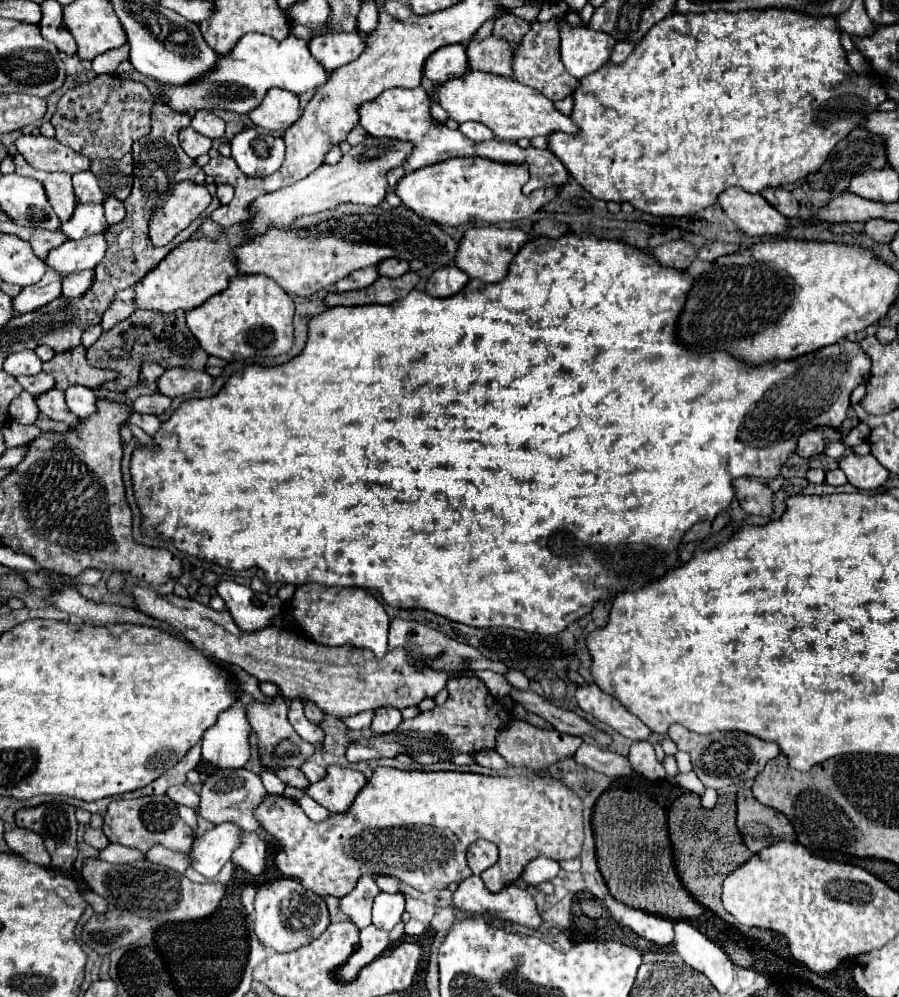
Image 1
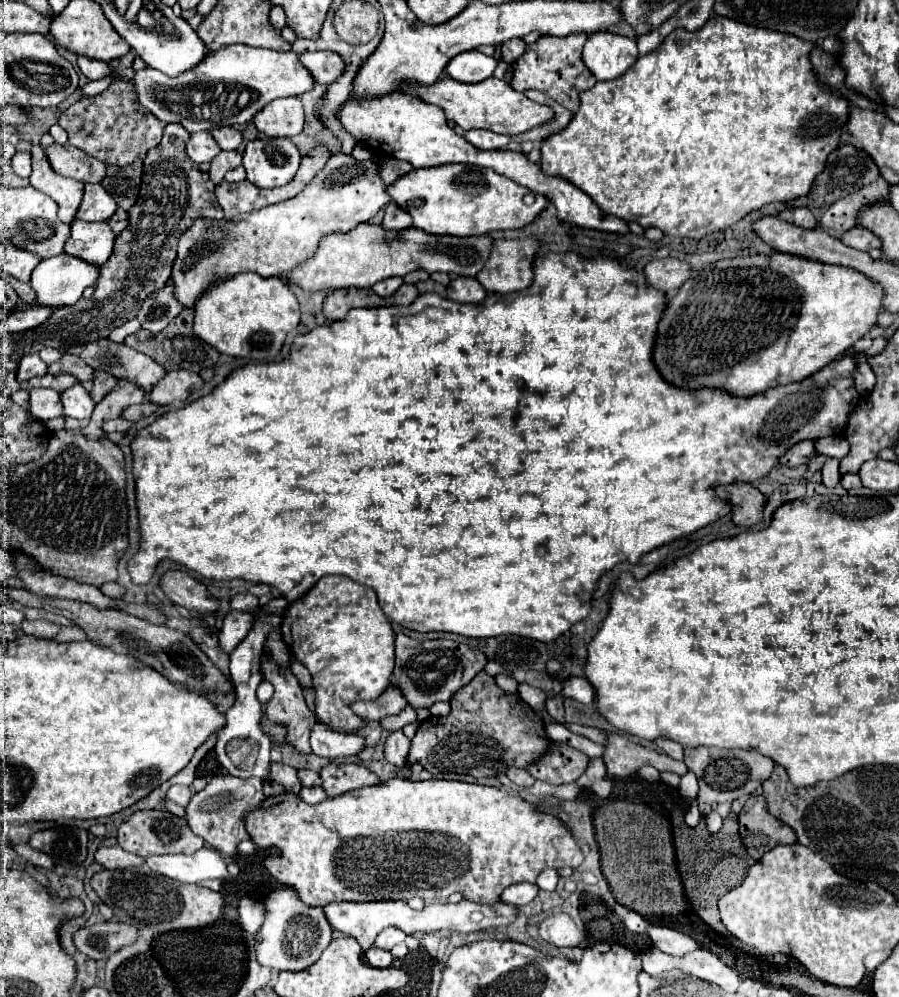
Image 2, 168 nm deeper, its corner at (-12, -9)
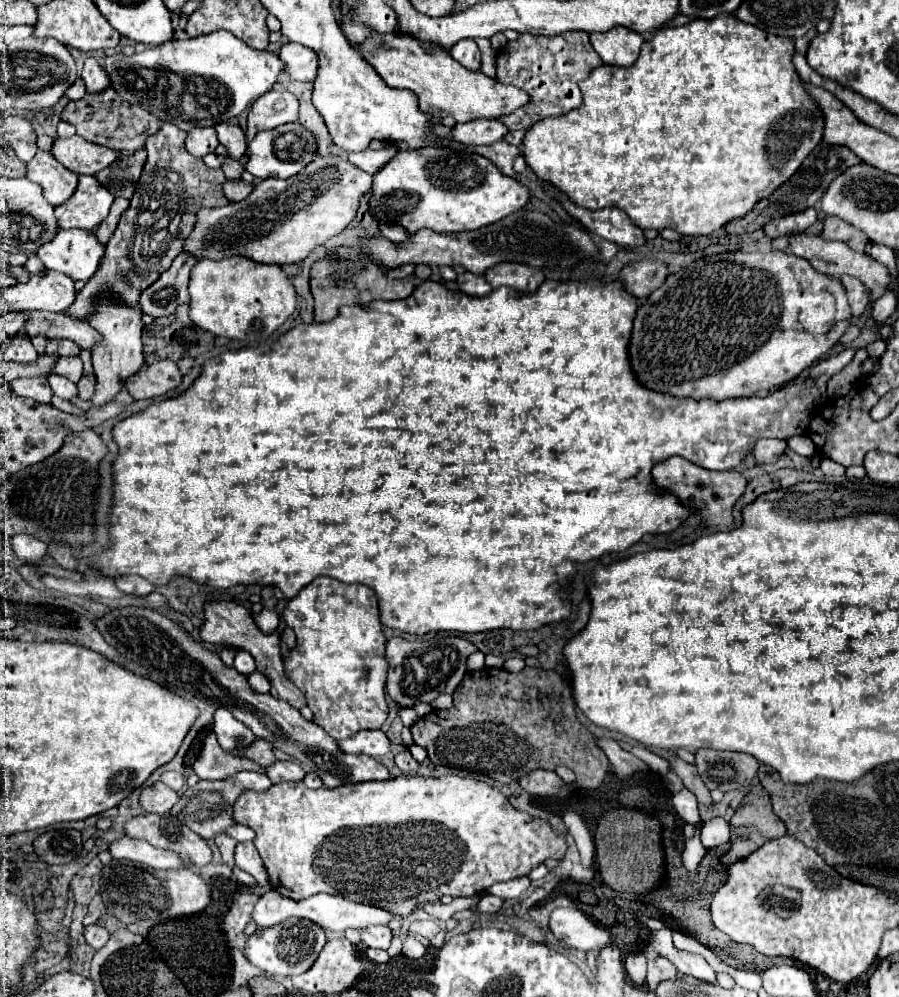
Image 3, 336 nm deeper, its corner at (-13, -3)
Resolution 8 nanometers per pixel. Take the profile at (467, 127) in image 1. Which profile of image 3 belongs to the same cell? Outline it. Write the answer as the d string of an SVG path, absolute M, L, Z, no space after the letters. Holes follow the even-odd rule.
M478 118L478 120L464 122L464 124L456 124L452 128L452 138L458 142L464 142L464 144L480 146L480 144L492 144L492 142L502 140L502 136L506 132L508 130L502 122Z

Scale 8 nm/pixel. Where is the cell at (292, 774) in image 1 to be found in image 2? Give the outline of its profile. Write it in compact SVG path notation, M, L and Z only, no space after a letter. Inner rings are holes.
M275 762L271 764L271 780L281 784L285 792L291 792L291 794L299 794L299 790L303 788L301 780L297 778L297 770L285 764L275 764Z

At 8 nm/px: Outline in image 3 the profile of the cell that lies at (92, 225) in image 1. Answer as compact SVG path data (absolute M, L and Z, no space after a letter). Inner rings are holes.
M58 230L52 242L44 244L38 250L38 258L46 270L56 270L66 274L72 280L88 280L102 258L104 246L94 240L94 232L78 232L74 230Z

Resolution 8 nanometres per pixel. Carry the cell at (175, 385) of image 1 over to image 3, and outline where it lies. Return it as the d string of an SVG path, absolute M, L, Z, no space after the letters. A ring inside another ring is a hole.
M160 360L152 364L144 364L134 376L130 376L124 384L134 400L154 398L166 394L182 382L182 374L178 366L170 360Z

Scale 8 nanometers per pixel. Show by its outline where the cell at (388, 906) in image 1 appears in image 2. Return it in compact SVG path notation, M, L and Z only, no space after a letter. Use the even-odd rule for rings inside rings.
M391 926L391 928L385 928L385 930L377 936L375 944L377 944L379 948L391 950L395 944L399 944L399 942L403 942L403 940L405 940L405 932L403 932L401 928L397 928L397 926Z

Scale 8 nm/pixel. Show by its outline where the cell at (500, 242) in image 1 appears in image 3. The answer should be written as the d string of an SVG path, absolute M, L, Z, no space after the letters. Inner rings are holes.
M496 264L484 276L492 288L510 286L524 294L534 294L538 286L544 282L544 272L526 264Z

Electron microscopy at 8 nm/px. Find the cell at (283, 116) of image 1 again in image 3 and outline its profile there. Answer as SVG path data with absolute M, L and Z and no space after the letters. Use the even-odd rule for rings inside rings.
M270 90L250 106L246 140L250 142L260 130L272 130L280 124L296 120L298 120L298 98L286 90Z

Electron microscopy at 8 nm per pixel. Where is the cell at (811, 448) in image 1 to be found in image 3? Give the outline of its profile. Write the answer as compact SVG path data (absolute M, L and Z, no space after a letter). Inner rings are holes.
M762 438L754 444L754 460L758 464L772 464L780 458L780 454L786 450L784 440L774 440L774 438Z

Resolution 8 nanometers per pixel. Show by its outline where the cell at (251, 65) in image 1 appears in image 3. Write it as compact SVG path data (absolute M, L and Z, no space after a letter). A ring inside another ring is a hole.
M226 30L170 40L134 56L116 52L104 56L102 66L110 76L110 86L122 100L146 108L162 122L170 122L184 132L236 118L258 96L272 90L282 72L278 54L252 50Z

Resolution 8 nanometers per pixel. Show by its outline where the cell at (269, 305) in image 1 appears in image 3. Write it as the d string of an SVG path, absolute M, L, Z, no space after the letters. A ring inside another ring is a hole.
M246 256L198 260L190 272L190 320L224 338L256 344L266 340L296 308L296 290L278 264L254 262Z

